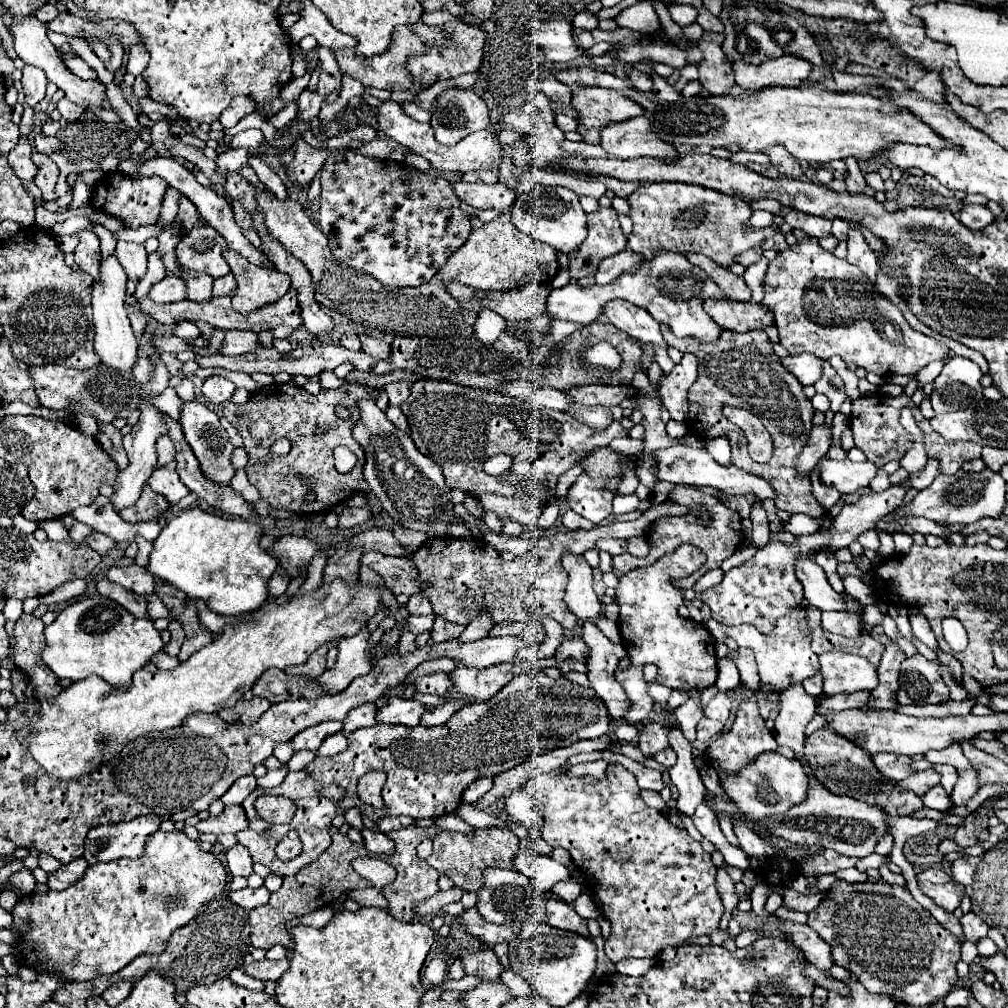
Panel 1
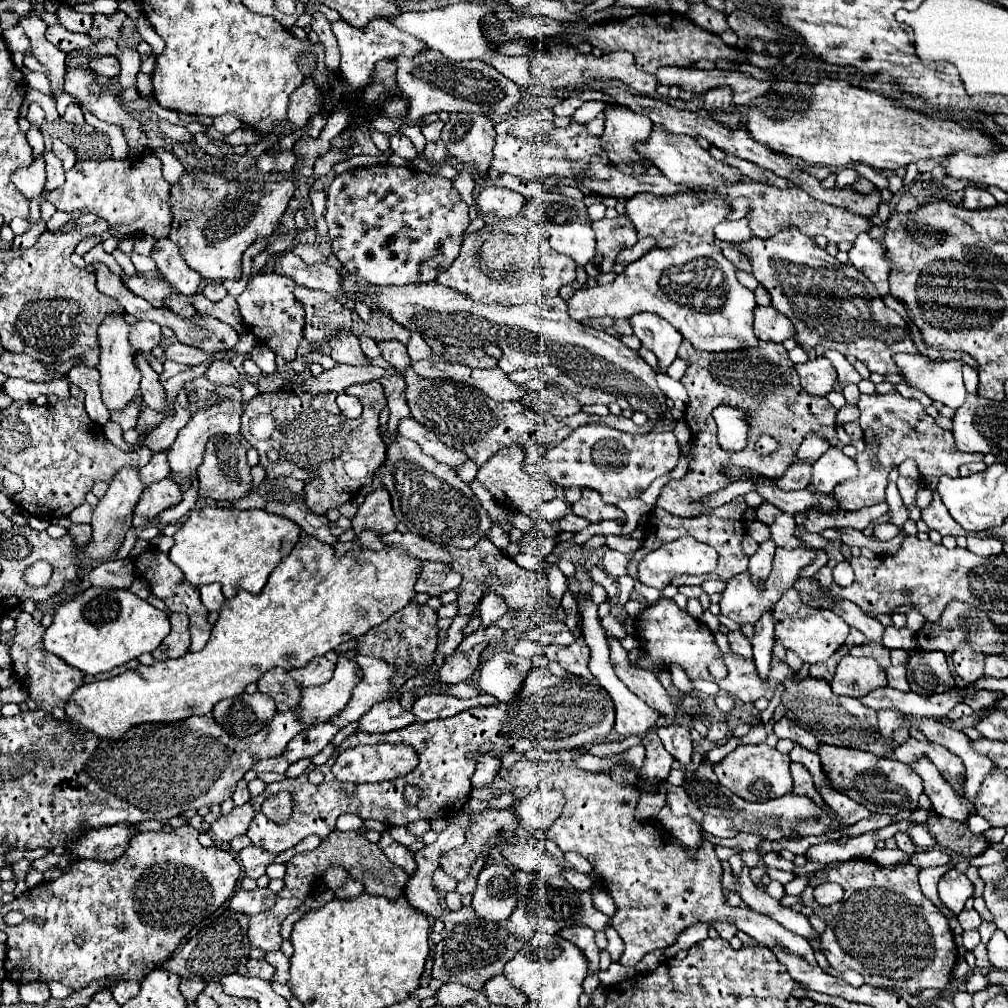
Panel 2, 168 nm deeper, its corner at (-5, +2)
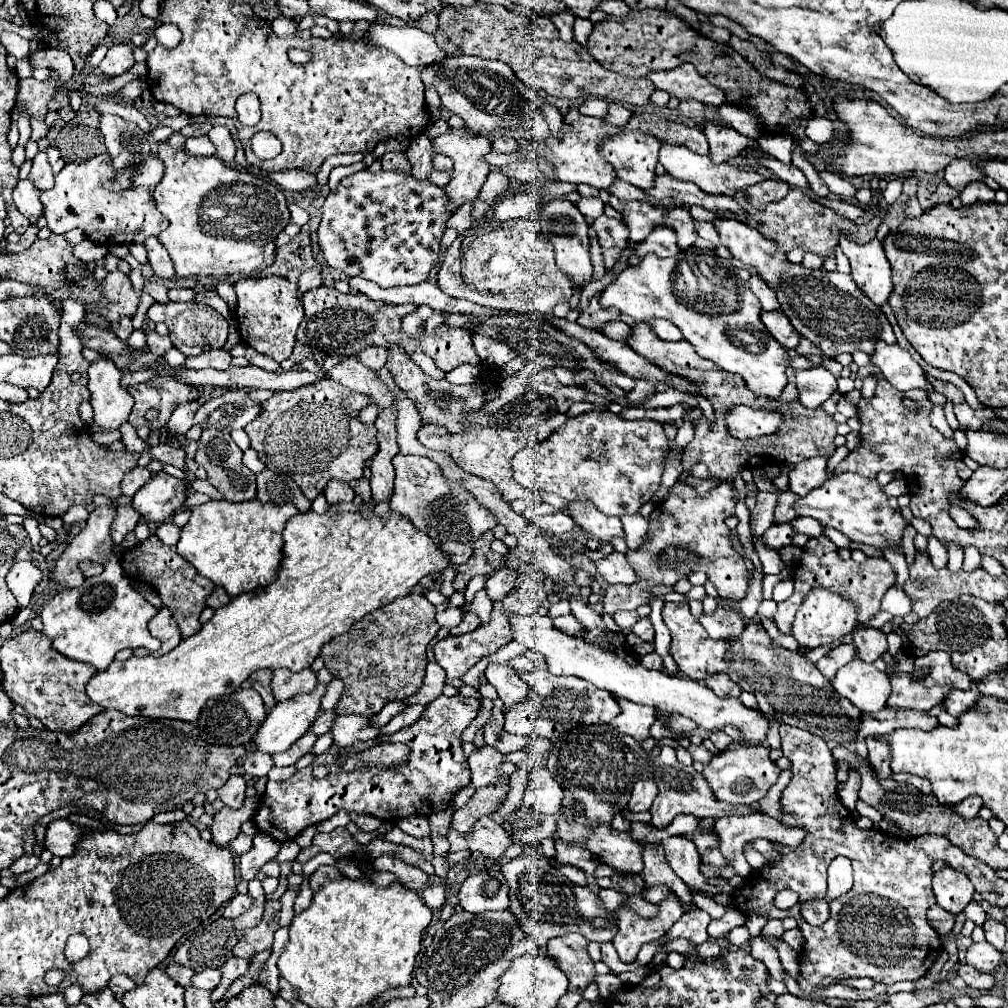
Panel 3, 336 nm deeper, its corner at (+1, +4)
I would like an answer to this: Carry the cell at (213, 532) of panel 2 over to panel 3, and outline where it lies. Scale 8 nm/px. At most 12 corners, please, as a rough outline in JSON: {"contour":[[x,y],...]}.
{"contour":[[292,503],[194,505],[176,551],[230,597],[274,583]]}

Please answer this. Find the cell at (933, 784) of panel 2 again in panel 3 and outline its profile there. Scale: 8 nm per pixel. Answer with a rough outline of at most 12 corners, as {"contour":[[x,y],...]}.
{"contour":[[966,797],[962,803],[950,805],[962,819],[978,817],[980,797]]}

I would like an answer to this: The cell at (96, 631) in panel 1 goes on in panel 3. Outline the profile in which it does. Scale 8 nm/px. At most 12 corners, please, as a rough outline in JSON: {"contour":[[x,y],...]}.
{"contour":[[116,555],[40,613],[52,647],[98,671],[158,651],[156,615]]}

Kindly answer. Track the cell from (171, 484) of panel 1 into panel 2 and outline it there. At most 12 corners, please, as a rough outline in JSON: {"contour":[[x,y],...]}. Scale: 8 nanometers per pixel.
{"contour":[[242,403],[200,409],[168,451],[172,471],[192,479],[210,435],[240,431]]}

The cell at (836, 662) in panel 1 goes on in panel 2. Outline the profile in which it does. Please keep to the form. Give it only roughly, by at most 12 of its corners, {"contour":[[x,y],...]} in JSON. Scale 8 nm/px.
{"contour":[[844,657],[832,679],[836,695],[864,697],[886,687],[870,657]]}

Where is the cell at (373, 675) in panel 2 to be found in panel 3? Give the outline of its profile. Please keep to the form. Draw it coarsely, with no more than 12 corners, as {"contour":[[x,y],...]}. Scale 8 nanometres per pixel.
{"contour":[[318,711],[318,719],[312,723],[310,731],[318,737],[328,733],[336,711]]}

